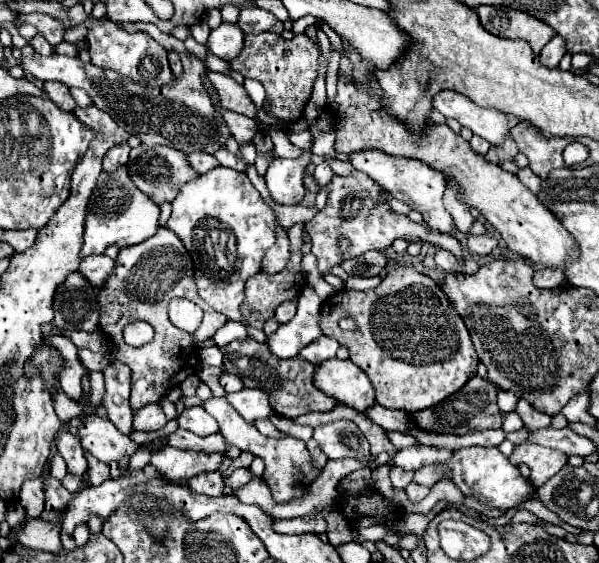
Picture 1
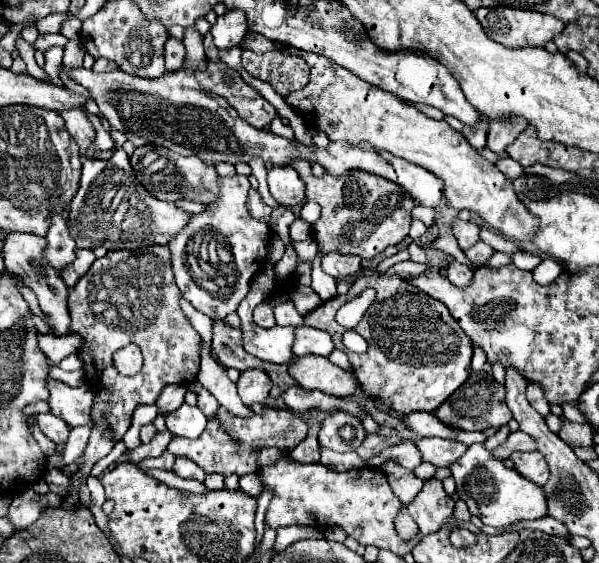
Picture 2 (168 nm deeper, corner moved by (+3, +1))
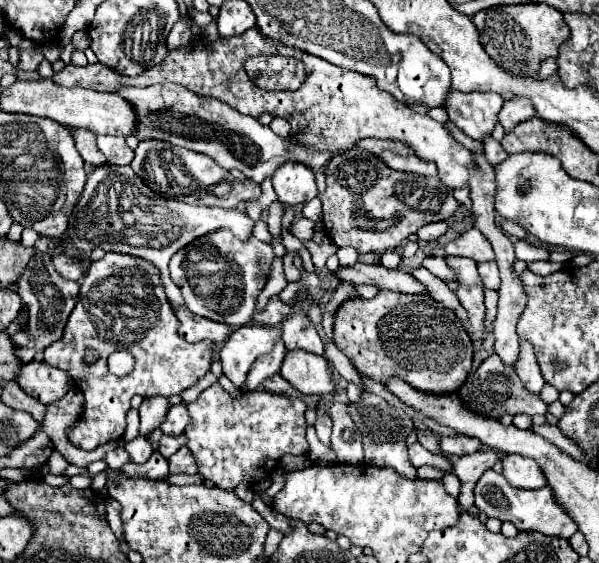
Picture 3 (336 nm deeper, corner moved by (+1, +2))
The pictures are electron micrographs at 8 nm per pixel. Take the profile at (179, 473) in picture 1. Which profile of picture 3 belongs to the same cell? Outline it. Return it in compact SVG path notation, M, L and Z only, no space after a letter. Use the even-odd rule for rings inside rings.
M214 383L198 401L186 407L192 415L192 423L186 427L186 445L196 459L198 475L220 489L232 491L242 481L256 485L270 477L286 453L308 453L304 421L308 407L298 397L276 395L264 389L242 391L242 395L232 397L220 383Z

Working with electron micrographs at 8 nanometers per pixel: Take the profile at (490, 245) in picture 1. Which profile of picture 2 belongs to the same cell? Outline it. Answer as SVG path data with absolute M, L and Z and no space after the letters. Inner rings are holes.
M476 242L476 244L470 246L464 254L466 254L476 266L482 266L482 264L494 254L494 250L492 250L488 244L484 244L484 242Z

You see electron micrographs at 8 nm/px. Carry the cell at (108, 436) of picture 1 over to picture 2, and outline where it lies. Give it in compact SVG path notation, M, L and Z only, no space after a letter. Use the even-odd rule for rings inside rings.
M48 378L48 388L50 388L48 404L50 404L54 416L62 418L68 426L94 424L92 408L94 408L96 392L90 384L72 388L60 380Z

